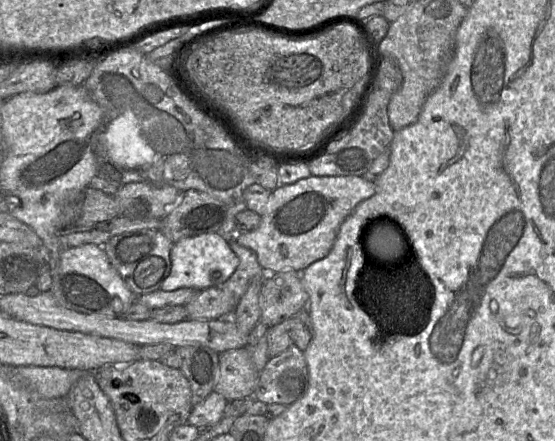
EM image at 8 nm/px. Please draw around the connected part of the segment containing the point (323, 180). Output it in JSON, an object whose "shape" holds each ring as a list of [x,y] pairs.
{"shape":[[[311,175],[293,184],[279,185],[271,191],[259,226],[247,233],[236,231],[232,234],[232,239],[236,240],[239,245],[252,250],[266,273],[303,272],[309,265],[328,255],[342,222],[361,201],[370,198],[374,193],[375,184],[362,176]]]}

